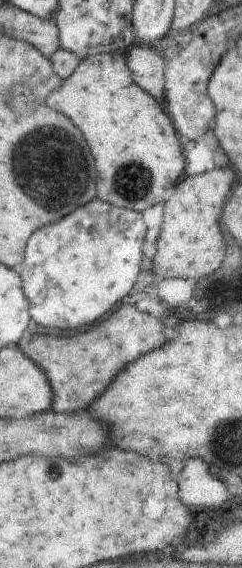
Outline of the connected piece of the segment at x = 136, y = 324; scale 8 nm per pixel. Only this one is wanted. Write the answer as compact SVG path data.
M122 305L106 321L94 324L88 331L62 339L54 335L34 334L22 349L30 359L34 357L34 361L38 361L46 373L50 373L50 381L54 381L54 393L58 393L58 405L54 405L54 411L68 413L88 407L128 363L152 349L162 347L166 343L162 327L164 325L152 315L140 313L132 305Z

